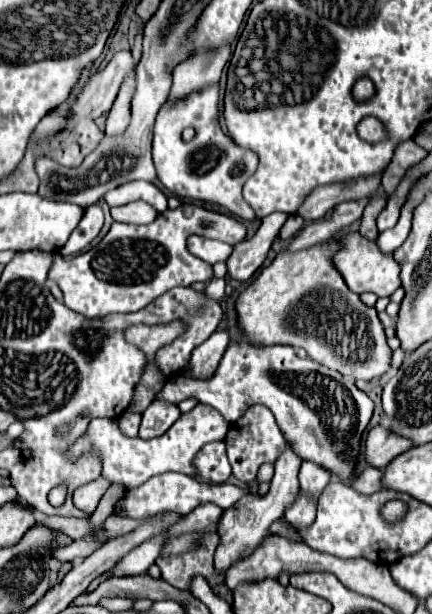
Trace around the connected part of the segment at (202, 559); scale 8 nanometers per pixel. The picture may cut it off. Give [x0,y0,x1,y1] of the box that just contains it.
[156,534,224,588]

